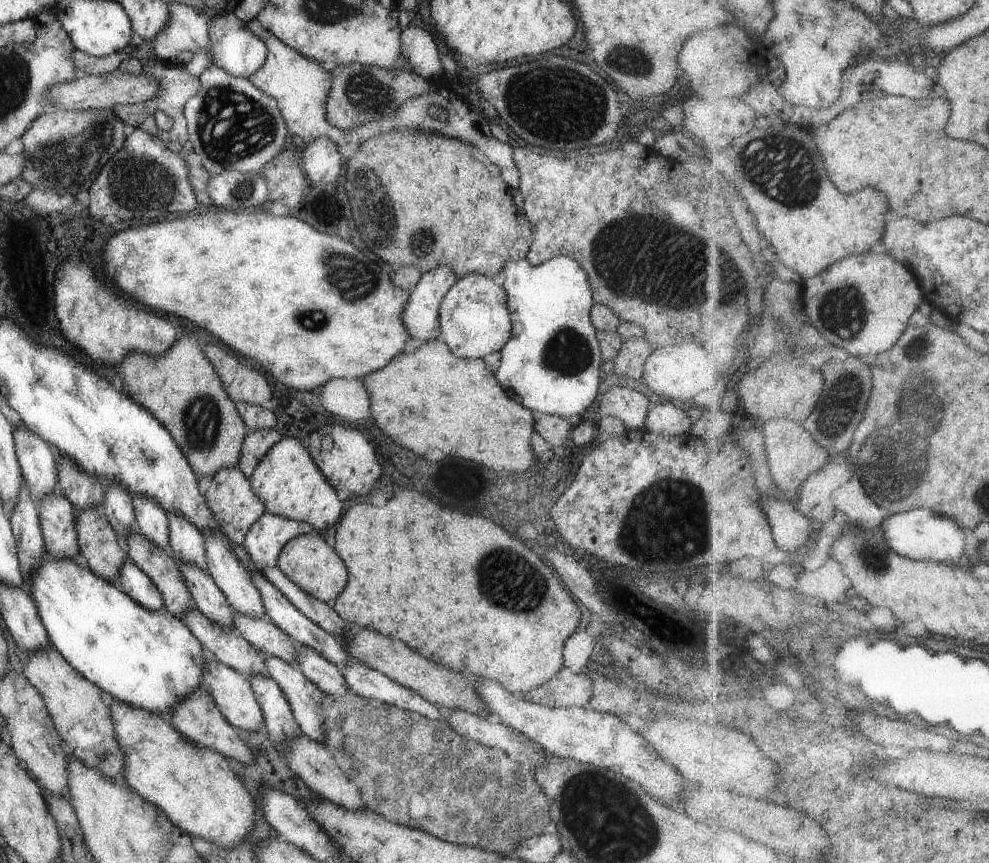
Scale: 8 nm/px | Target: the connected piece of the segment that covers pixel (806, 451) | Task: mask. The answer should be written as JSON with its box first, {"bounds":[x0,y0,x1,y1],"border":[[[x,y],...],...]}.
{"bounds":[763,417,833,495],"border":[[[781,417],[766,421],[763,426],[765,426],[763,434],[767,440],[767,456],[769,456],[773,483],[790,495],[797,495],[809,476],[827,466],[833,458],[830,452],[813,438],[802,422]]]}

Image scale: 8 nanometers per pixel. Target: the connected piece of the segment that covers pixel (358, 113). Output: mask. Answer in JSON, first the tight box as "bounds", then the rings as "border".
{"bounds":[325,63,438,131],"border":[[[339,63],[327,68],[330,74],[330,87],[325,103],[326,119],[342,131],[392,117],[406,100],[424,95],[429,90],[438,91],[438,88],[421,75],[409,71],[384,69],[359,63]]]}

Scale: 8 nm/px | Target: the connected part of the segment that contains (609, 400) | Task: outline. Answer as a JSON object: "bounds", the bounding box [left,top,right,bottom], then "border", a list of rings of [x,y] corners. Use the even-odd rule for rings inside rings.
{"bounds":[598,384,650,430],"border":[[[611,384],[609,390],[601,395],[598,408],[602,416],[619,418],[629,430],[643,428],[644,418],[650,409],[643,393]]]}

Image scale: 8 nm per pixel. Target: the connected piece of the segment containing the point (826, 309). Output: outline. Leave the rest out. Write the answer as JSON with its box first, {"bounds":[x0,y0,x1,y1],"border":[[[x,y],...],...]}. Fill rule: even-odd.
{"bounds":[802,255,925,357],"border":[[[851,255],[820,276],[802,282],[806,313],[811,324],[831,344],[843,346],[855,357],[879,356],[897,344],[907,330],[909,318],[925,302],[917,278],[892,256]]]}

